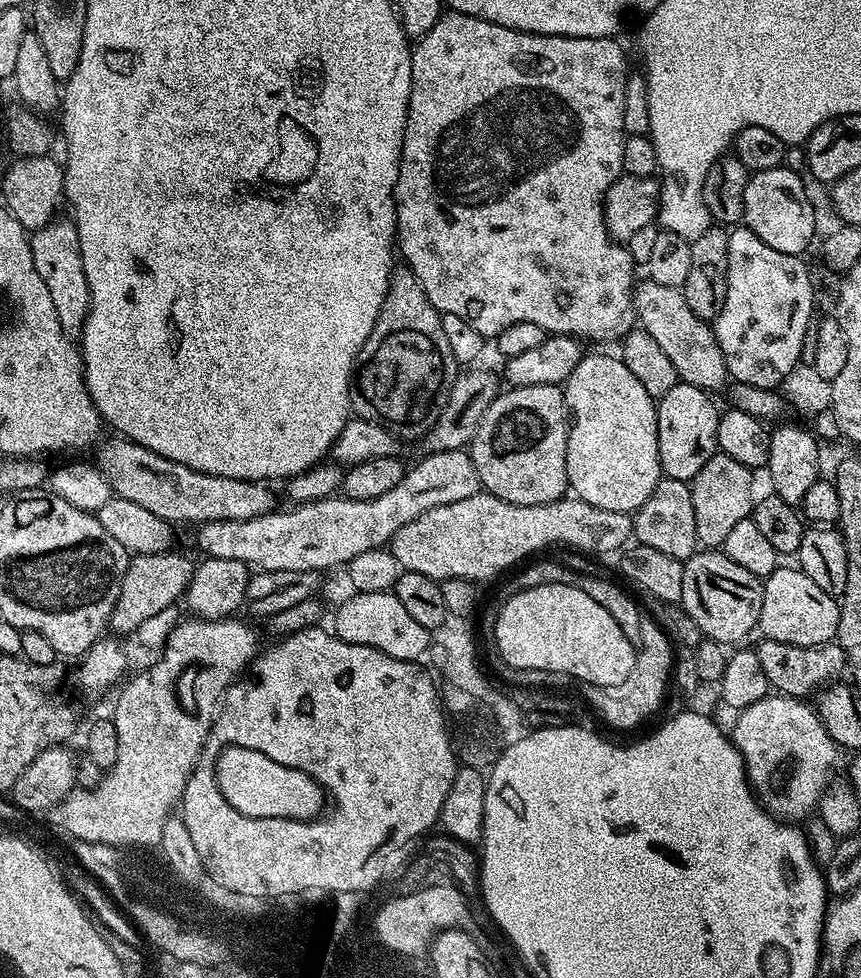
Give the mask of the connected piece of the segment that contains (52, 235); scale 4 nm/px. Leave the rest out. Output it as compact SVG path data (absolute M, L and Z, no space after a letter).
M53 219L51 223L31 233L34 270L38 270L38 278L42 278L42 282L46 282L46 290L50 290L50 302L54 302L62 330L68 337L76 338L84 328L84 320L88 316L90 286L82 270L82 250L76 225L71 219L60 219Z

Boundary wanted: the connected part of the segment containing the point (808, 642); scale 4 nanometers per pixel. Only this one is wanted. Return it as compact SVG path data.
M777 566L772 573L763 581L764 597L762 598L762 610L760 611L760 622L758 625L759 631L764 631L763 635L770 640L777 640L778 642L786 642L794 646L818 646L819 644L827 644L836 640L836 631L838 630L838 622L840 621L840 605L837 597L826 594L826 590L821 590L810 578L806 578L806 574L800 571L799 567L792 566L792 568L784 568L784 566Z

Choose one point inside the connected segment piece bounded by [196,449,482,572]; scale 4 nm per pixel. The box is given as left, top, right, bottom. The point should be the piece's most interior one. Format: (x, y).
(315, 536)

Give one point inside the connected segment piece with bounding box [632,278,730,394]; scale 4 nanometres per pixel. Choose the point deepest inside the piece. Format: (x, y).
(690, 343)

